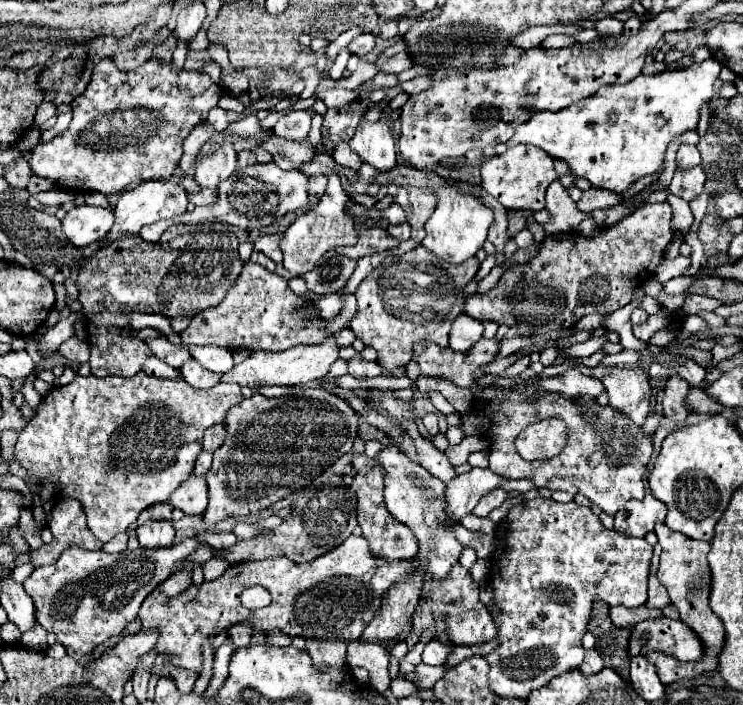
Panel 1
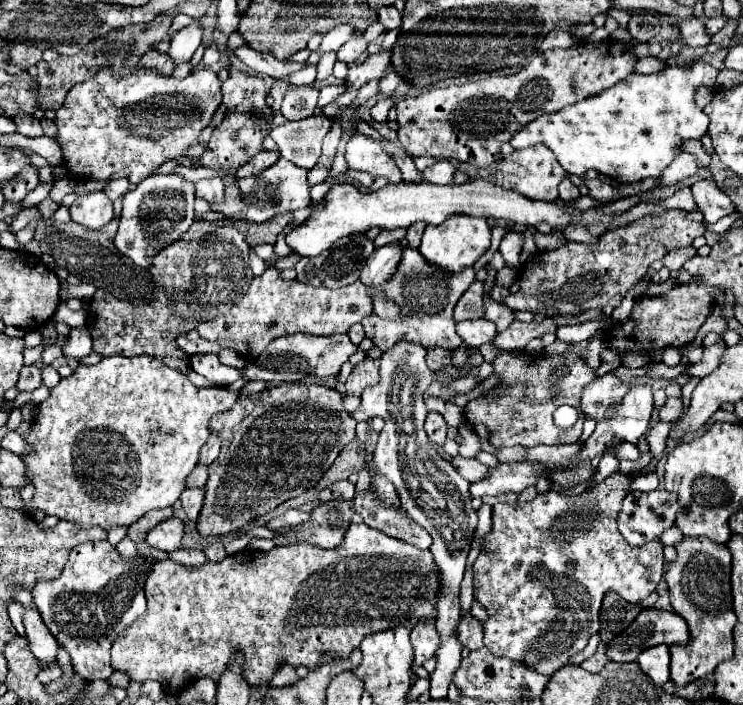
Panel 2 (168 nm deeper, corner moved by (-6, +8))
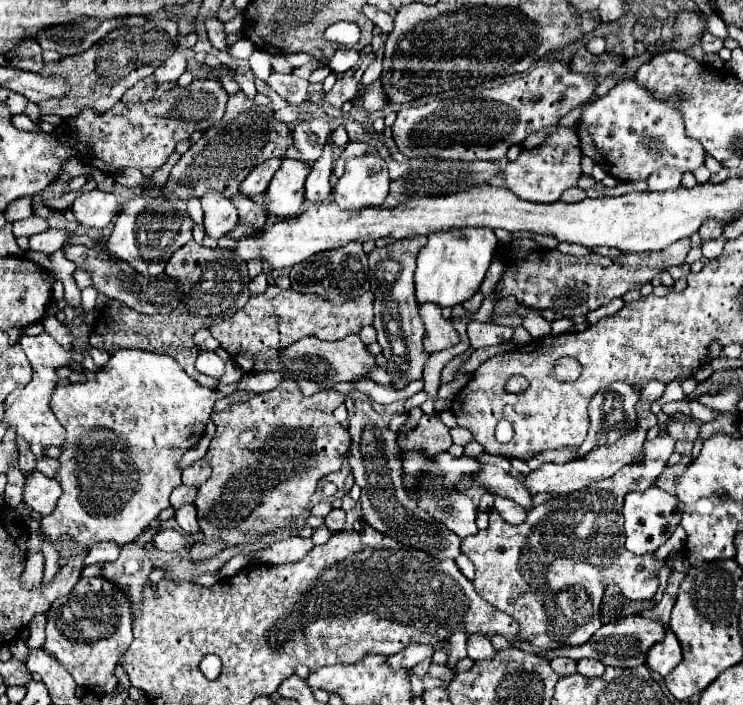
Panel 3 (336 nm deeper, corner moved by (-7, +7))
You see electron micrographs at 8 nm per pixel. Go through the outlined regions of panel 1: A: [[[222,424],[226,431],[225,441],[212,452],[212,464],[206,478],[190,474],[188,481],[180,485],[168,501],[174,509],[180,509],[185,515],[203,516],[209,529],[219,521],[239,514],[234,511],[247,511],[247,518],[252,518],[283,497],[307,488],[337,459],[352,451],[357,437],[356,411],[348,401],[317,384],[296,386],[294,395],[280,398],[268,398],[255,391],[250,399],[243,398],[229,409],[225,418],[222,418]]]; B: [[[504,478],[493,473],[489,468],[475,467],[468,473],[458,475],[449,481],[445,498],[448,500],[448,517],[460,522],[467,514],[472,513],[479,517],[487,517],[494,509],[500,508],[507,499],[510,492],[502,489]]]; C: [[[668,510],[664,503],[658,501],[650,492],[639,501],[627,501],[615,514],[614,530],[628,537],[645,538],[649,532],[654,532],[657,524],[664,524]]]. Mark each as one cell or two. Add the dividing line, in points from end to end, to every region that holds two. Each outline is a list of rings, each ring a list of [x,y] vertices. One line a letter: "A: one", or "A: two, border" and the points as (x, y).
A: two, border (206, 478), (207, 503), (202, 513), (203, 515)
B: two, border (501, 488), (495, 488), (485, 494), (474, 506), (472, 512)
C: one

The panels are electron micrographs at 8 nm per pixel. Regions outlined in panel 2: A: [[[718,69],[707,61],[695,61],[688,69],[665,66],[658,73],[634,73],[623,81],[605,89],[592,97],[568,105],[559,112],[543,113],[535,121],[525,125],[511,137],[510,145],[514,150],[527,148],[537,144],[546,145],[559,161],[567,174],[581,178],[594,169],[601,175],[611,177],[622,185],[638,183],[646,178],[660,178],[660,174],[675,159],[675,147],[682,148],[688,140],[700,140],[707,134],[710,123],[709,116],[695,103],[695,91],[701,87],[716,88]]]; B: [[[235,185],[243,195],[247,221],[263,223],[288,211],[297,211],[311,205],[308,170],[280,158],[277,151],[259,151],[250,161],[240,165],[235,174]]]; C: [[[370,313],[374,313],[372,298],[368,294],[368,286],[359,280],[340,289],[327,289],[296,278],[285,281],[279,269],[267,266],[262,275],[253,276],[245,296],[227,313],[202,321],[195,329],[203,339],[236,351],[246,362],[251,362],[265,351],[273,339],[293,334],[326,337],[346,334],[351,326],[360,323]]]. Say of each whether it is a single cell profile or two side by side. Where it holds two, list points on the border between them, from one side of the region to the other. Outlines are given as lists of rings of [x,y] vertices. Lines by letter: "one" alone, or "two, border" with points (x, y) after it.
A: one
B: two, border (280, 158), (253, 175), (235, 176)
C: one

